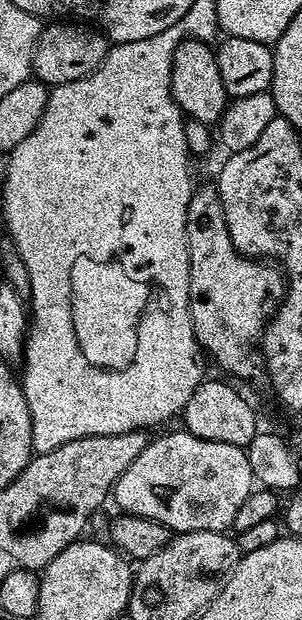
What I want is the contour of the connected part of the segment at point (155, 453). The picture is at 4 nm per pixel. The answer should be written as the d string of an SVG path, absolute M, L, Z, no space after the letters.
M184 429L173 431L170 435L161 435L157 440L146 442L143 453L127 465L111 492L112 502L121 506L127 515L138 515L144 519L154 519L169 528L170 532L183 531L219 531L228 532L235 521L235 513L243 501L255 489L255 480L249 464L249 452L246 448L227 445L223 441L200 439Z

